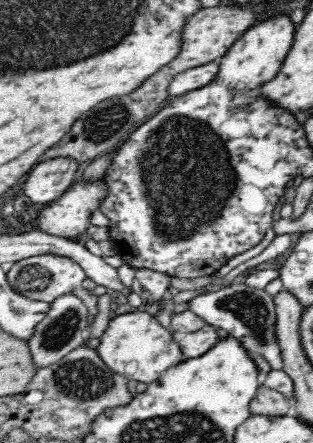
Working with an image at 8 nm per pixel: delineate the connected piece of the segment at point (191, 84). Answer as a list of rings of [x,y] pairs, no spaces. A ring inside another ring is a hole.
[[[218,61],[206,63],[204,66],[189,68],[177,74],[168,85],[167,93],[175,98],[188,92],[209,85],[218,72]]]

